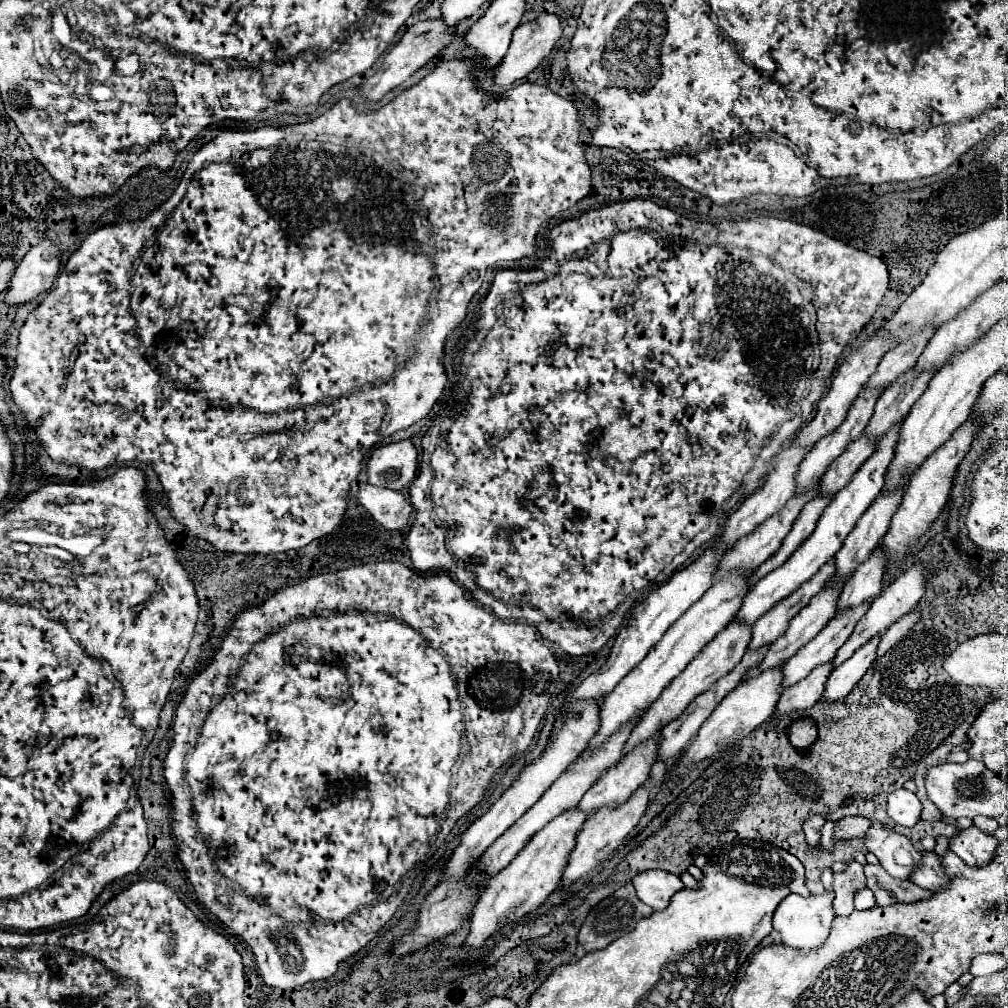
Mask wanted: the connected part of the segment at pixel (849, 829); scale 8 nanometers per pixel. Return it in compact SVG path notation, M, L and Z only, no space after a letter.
M844 817L836 823L834 839L864 839L870 821L864 817Z

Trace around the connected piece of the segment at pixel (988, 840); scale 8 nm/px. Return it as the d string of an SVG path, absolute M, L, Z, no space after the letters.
M976 827L958 831L958 835L950 841L950 851L954 851L966 865L982 867L994 859L998 853L1000 841L994 835L986 835Z

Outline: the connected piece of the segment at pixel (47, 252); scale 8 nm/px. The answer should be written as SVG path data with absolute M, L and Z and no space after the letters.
M42 239L20 261L16 275L4 295L10 305L32 301L36 295L50 291L60 273L60 249L52 239Z

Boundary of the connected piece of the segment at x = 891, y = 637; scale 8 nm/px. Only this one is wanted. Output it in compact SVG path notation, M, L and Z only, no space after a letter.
M914 609L914 611L910 611L908 615L904 615L900 621L896 621L884 635L882 635L882 639L880 639L880 645L878 645L878 653L876 653L876 659L878 657L882 657L894 643L898 643L908 631L910 631L910 627L918 621L918 617L920 617L920 613Z

